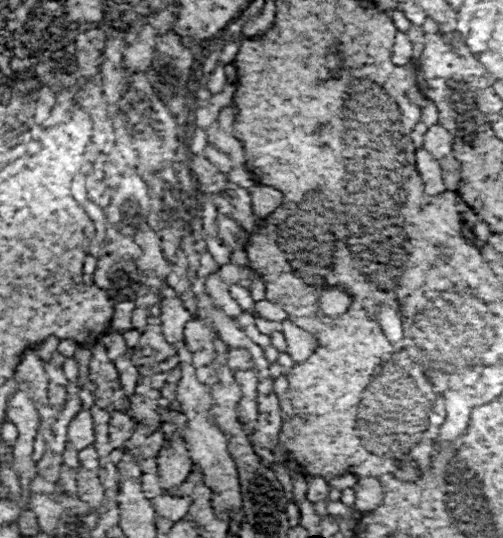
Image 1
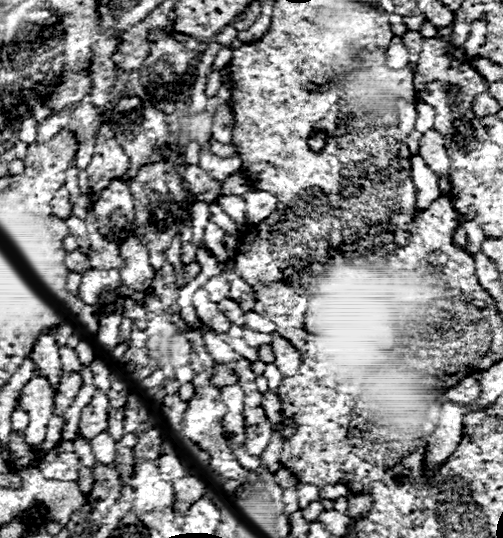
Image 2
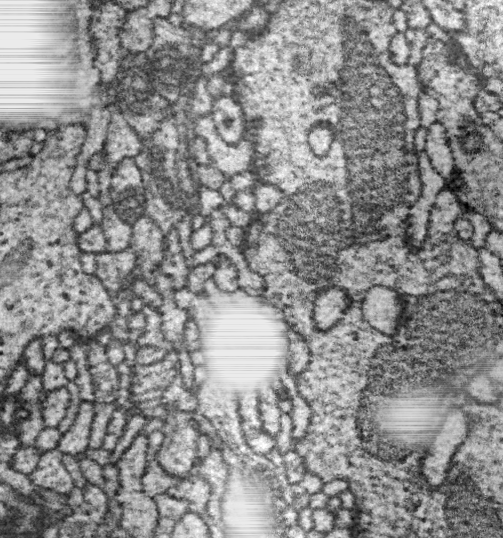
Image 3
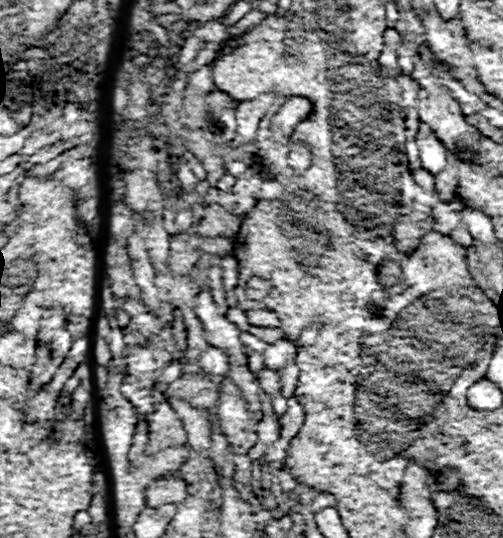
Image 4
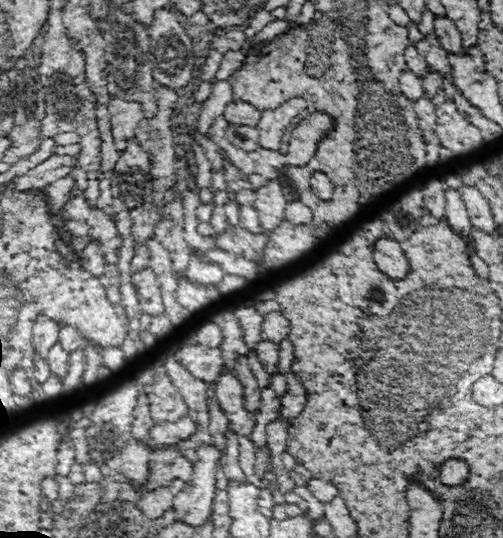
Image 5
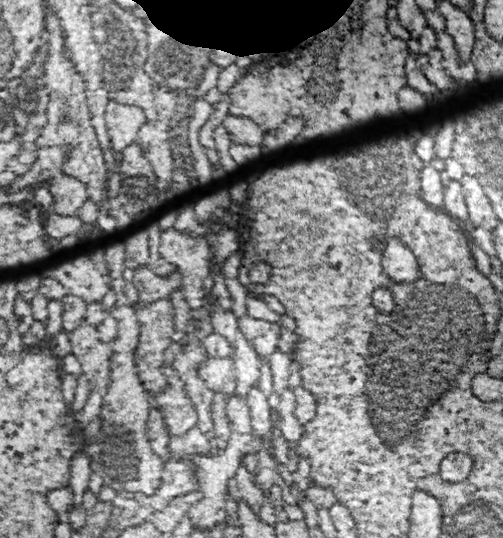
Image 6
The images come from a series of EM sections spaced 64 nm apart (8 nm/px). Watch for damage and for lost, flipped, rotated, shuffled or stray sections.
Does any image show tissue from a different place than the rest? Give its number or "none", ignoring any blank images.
none

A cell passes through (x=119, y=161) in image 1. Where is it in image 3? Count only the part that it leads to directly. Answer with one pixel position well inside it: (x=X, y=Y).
(x=122, y=142)

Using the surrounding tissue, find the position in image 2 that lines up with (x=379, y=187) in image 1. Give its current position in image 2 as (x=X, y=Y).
(x=374, y=193)

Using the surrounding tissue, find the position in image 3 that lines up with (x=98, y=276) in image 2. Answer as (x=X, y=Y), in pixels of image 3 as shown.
(x=113, y=260)

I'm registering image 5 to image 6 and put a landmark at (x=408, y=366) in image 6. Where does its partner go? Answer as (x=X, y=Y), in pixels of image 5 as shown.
(x=406, y=366)

